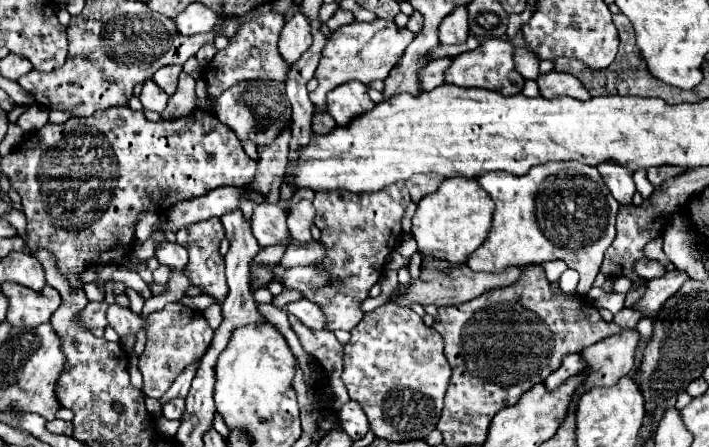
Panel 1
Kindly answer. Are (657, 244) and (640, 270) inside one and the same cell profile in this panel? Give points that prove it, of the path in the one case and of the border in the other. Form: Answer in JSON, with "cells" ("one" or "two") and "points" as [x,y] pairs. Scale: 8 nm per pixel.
{"cells":"two","points":[[644,257],[648,258],[649,260],[656,260],[659,264],[662,264],[668,271]]}

